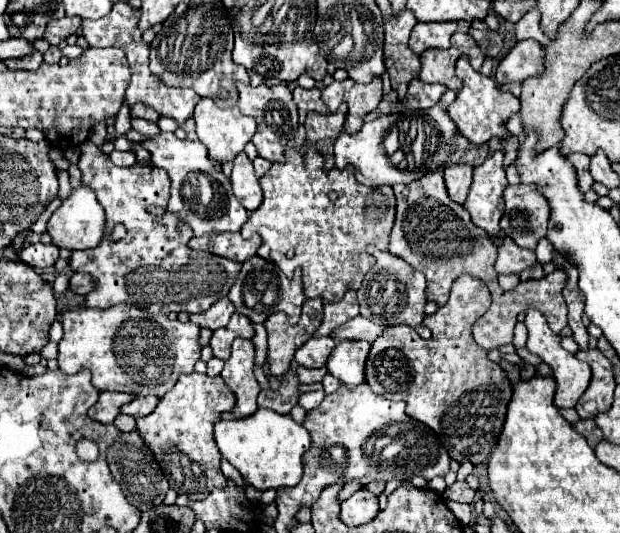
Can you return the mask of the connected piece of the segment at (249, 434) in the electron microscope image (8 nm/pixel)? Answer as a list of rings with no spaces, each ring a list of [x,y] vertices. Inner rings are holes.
[[[258,409],[246,419],[216,423],[214,441],[222,457],[258,491],[294,487],[302,479],[302,455],[310,447],[310,435],[300,423],[290,415],[278,415],[270,409]]]

